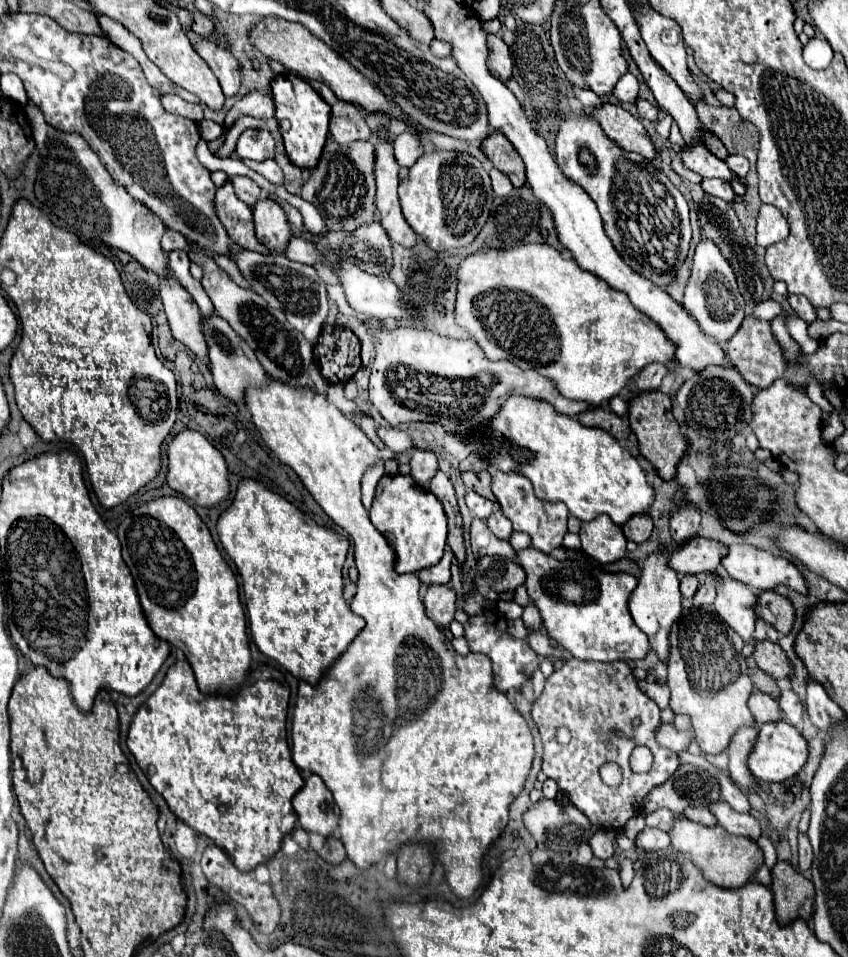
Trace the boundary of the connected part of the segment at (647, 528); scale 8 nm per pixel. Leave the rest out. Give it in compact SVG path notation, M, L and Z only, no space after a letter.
M634 514L624 526L622 526L624 534L628 540L640 544L644 540L648 540L650 532L652 532L652 518L648 514Z

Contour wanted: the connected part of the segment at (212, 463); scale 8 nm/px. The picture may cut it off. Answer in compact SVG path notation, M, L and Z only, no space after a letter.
M196 430L178 432L168 444L166 484L200 506L216 506L228 496L228 468L222 454Z

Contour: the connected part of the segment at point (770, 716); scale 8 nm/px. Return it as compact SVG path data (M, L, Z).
M758 690L752 692L752 696L748 700L748 708L754 714L758 726L764 724L764 722L776 722L776 720L784 718L778 702L772 696L768 696L764 692L758 692Z

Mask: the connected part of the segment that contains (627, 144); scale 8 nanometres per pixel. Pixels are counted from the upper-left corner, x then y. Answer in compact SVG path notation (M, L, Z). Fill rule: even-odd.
M602 104L602 106L592 106L588 114L592 114L602 126L602 130L606 132L606 136L618 142L618 146L622 146L624 150L638 152L648 160L656 156L656 150L642 122L634 118L630 112L626 112L624 108L616 104Z

